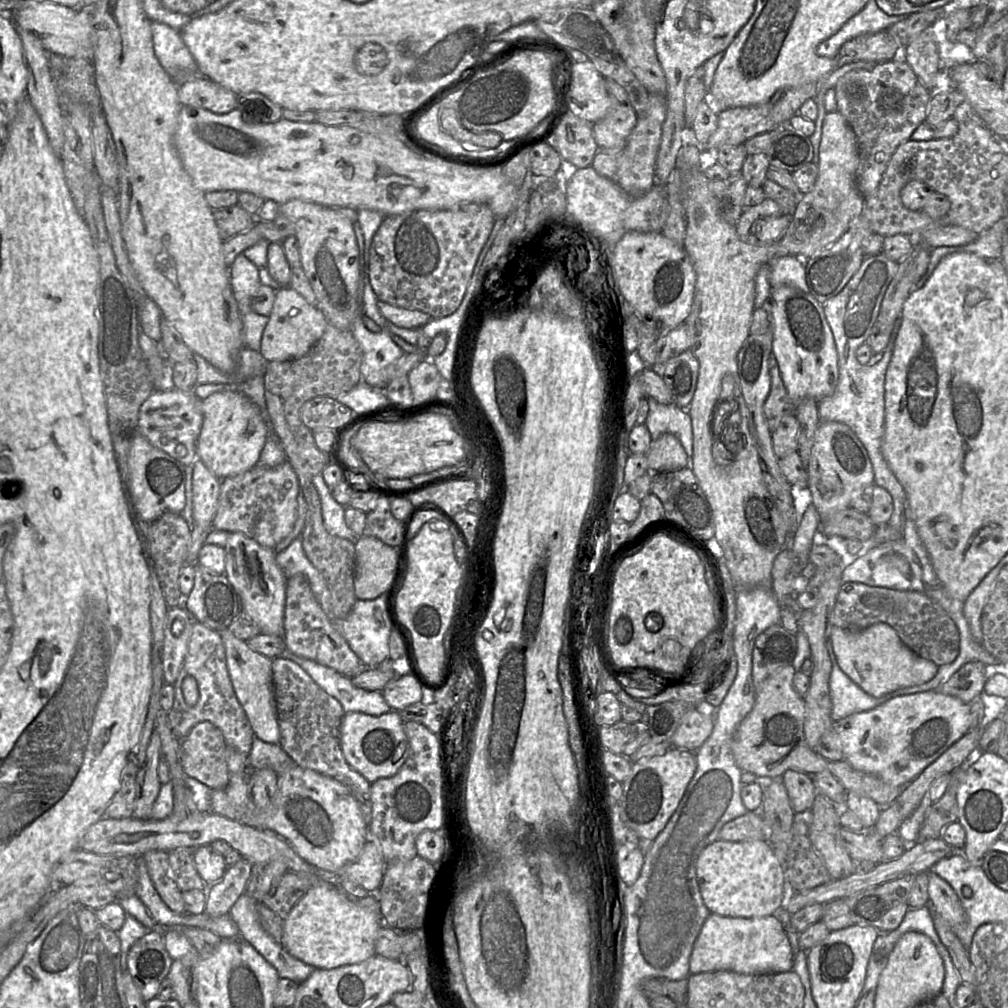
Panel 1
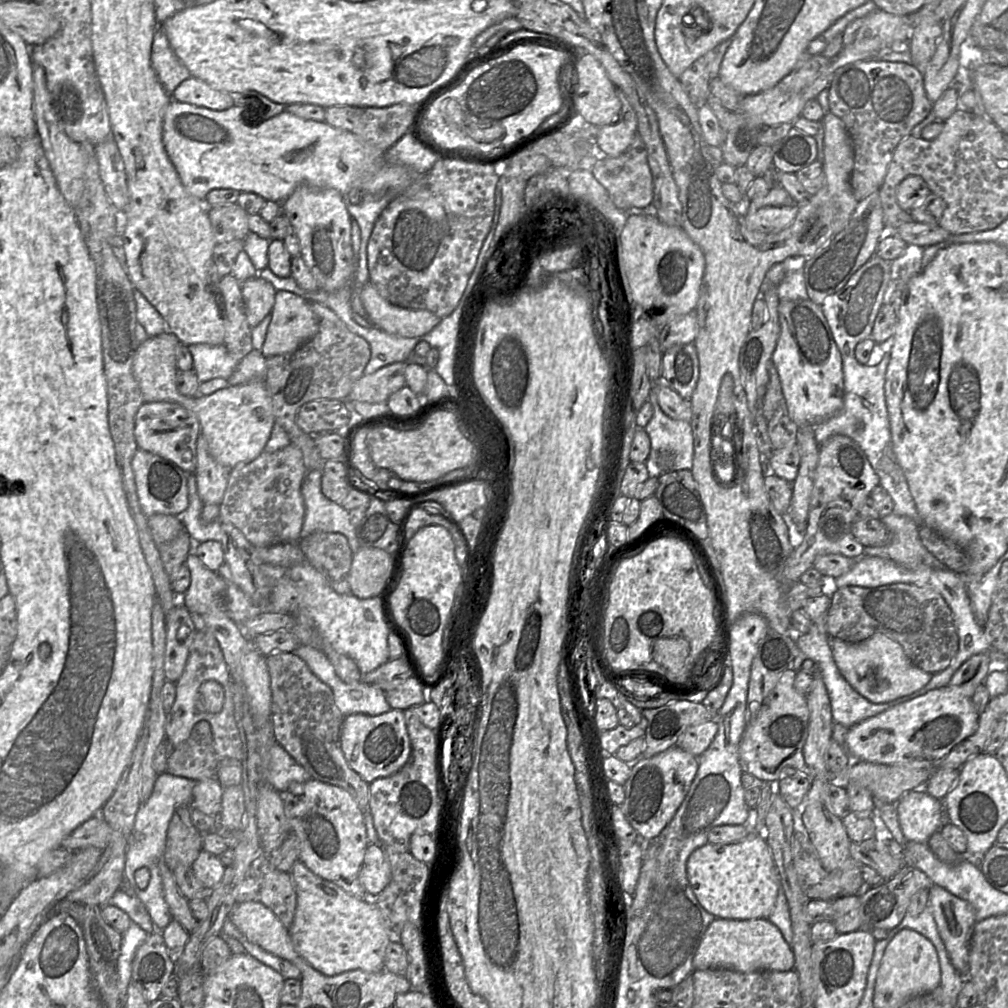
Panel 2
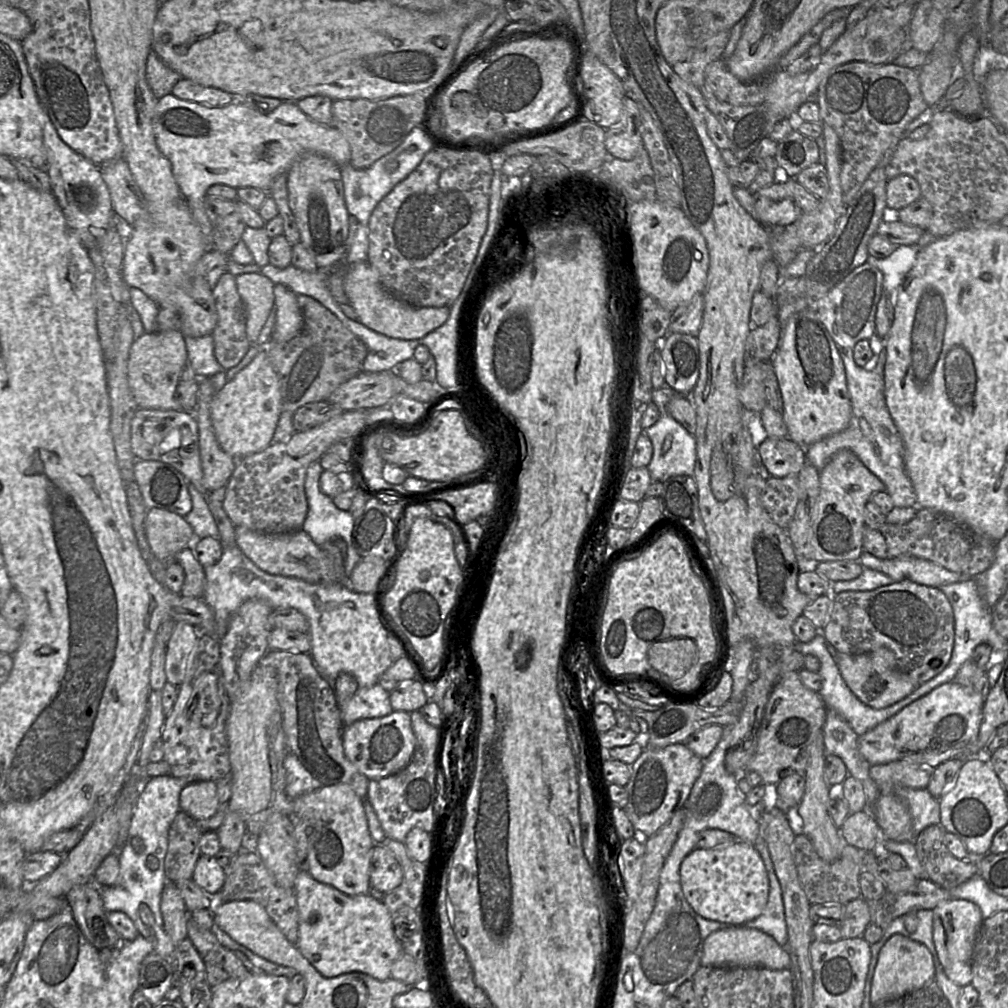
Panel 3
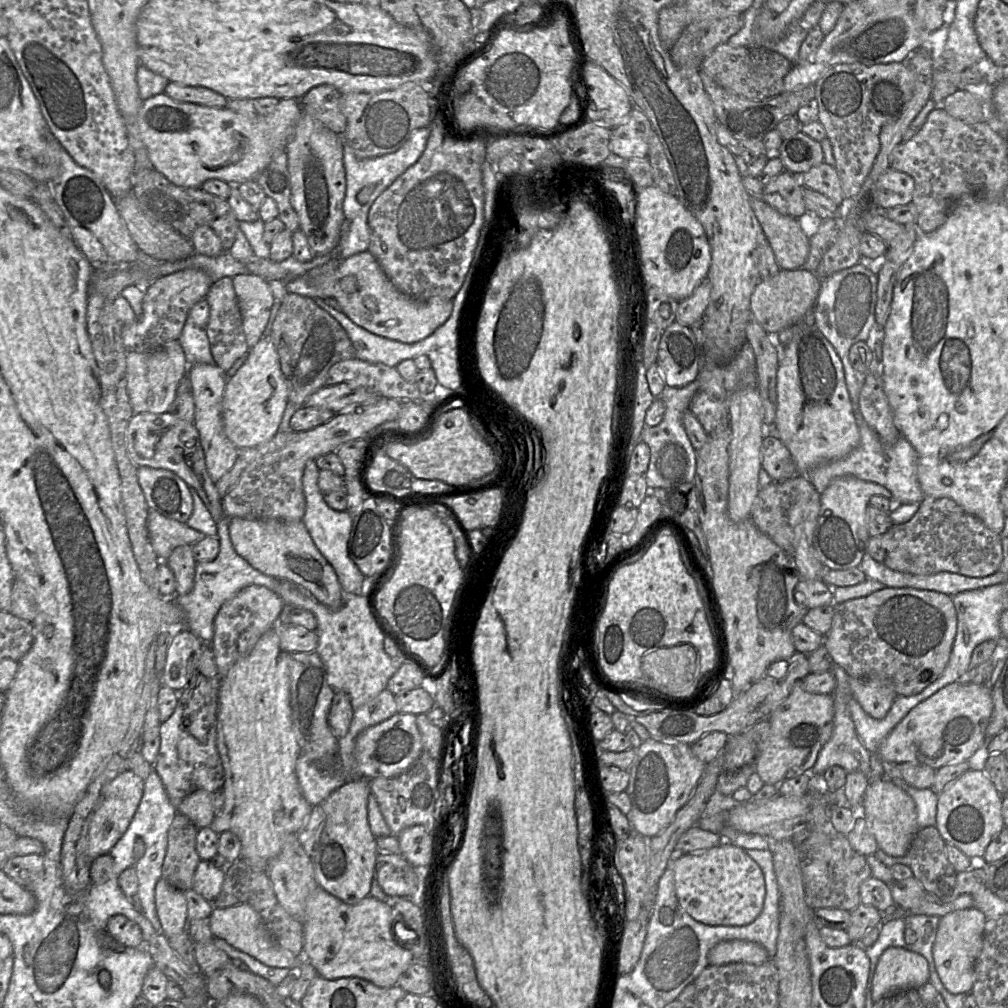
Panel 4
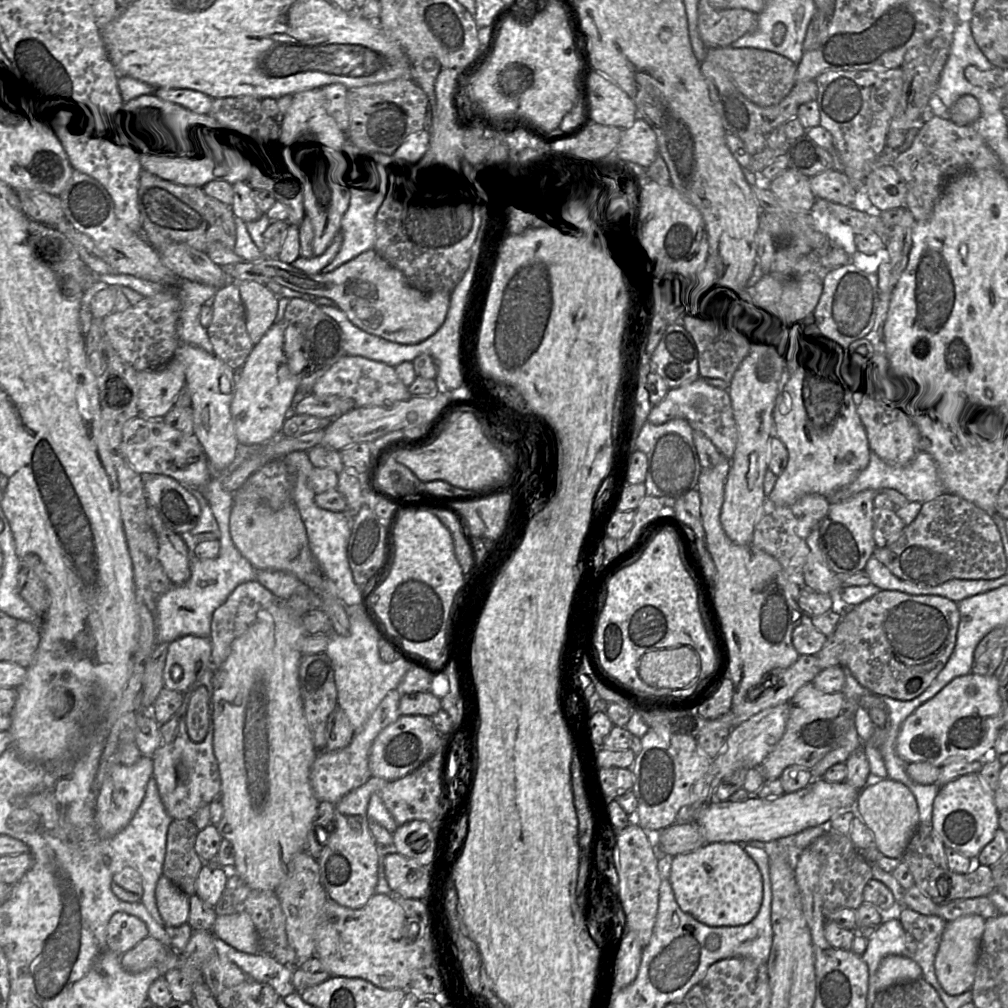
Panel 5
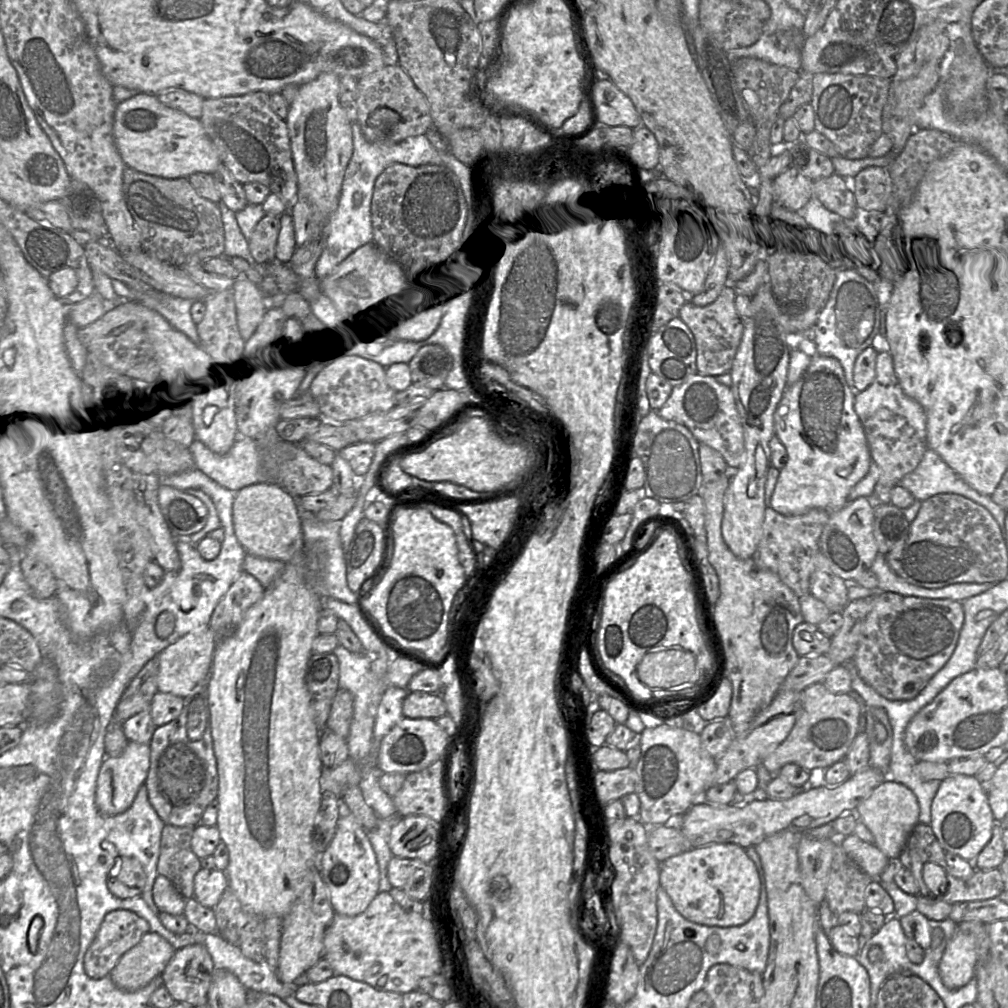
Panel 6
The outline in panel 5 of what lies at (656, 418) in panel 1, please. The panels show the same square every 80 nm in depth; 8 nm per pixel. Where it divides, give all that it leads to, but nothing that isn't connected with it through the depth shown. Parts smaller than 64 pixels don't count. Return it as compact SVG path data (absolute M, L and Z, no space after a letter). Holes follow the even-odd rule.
M675 418L660 425L647 421L636 439L636 449L647 456L646 495L678 499L697 489L702 467L694 445L693 429L685 419Z

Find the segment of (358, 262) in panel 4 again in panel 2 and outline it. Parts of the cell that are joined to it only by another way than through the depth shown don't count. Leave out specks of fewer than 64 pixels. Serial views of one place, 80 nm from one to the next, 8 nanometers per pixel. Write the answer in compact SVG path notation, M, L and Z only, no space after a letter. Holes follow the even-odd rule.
M371 282L361 288L360 298L371 324L389 334L419 337L430 332L442 319L428 310L407 309L390 303Z

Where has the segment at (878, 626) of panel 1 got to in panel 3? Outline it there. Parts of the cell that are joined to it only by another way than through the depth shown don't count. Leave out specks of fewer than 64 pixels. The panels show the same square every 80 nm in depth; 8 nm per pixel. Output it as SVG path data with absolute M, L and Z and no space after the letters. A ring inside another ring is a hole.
M879 648L871 653L857 655L836 651L835 662L849 689L861 702L874 709L891 706L917 688L908 676L895 669L894 654L887 648Z

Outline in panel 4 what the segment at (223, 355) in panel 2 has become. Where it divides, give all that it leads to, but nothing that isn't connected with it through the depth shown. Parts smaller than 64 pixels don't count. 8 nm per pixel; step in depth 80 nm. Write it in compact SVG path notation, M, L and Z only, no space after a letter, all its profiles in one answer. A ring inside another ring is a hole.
M190 318L185 322L179 343L185 352L188 365L216 364L205 328L198 327Z

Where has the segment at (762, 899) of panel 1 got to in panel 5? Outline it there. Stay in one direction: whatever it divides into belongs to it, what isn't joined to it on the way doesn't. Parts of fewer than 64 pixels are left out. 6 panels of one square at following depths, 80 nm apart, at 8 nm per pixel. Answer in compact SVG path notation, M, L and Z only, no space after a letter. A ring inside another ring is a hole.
M706 843L694 851L670 858L666 869L680 909L705 925L743 926L759 912L763 899L762 876L756 863L738 843Z

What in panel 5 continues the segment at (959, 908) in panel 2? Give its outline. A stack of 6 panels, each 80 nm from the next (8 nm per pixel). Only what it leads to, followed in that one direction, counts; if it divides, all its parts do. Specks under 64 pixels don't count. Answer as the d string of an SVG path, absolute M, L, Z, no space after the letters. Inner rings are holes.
M967 915L947 922L934 961L936 977L947 994L956 996L971 990L985 925L986 920L979 915Z

